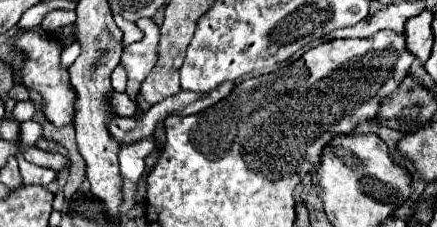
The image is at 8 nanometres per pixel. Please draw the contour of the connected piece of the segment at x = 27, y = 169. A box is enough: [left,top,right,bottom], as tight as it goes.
[18,155,58,185]

